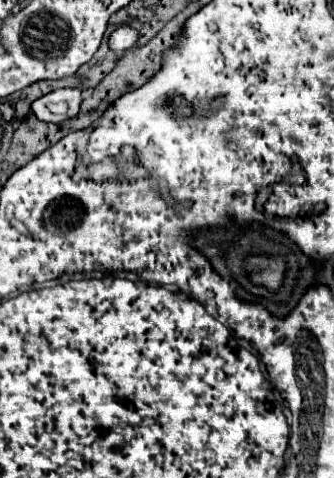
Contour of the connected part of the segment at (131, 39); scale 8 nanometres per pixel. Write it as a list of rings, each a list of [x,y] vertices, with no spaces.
[[[118,27],[108,39],[108,47],[116,55],[122,55],[122,51],[130,49],[136,43],[136,39],[138,39],[138,33],[132,27]]]

